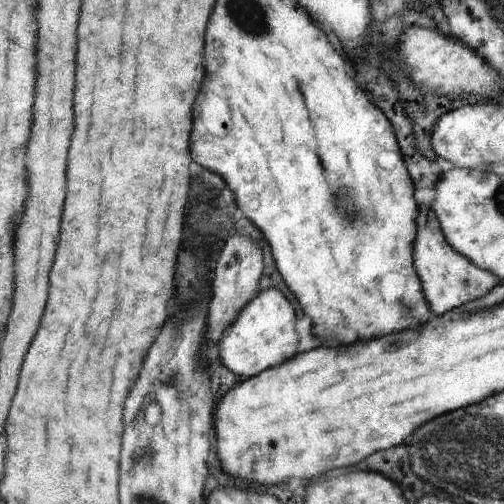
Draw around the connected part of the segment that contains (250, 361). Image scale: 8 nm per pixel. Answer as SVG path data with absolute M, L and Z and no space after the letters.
M264 289L225 330L219 342L219 358L239 377L256 377L263 370L280 366L297 355L298 334L294 332L294 324L296 314L292 318L292 304L282 296L282 292L279 289Z

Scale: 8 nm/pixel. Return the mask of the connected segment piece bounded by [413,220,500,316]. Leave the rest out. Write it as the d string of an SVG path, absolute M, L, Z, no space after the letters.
M428 220L424 227L418 225L417 245L413 246L414 266L418 266L418 274L425 288L426 302L433 308L434 315L440 316L458 309L458 306L465 305L466 302L486 297L500 280L496 275L488 274L470 262L460 251L454 250L445 238L444 232L440 228L434 232L430 228L430 223Z

